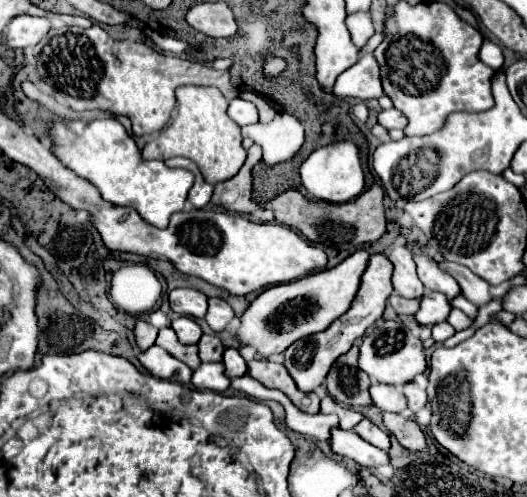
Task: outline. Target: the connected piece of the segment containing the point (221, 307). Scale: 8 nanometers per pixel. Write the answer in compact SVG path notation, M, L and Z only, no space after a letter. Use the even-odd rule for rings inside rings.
M209 298L209 310L205 314L205 320L207 320L207 324L209 324L209 328L213 332L225 330L225 326L233 320L233 316L235 314L233 314L231 306L225 300L221 300L221 298Z

